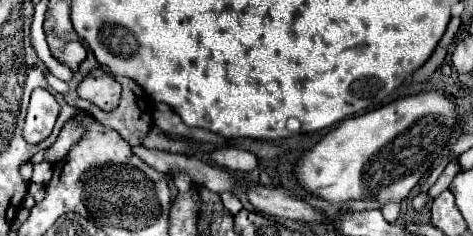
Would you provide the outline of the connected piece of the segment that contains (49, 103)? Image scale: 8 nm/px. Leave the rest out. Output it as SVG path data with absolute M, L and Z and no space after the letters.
M35 89L30 97L30 106L22 130L24 140L30 144L46 140L54 128L58 114L60 114L60 104L56 102L56 98L48 90Z

